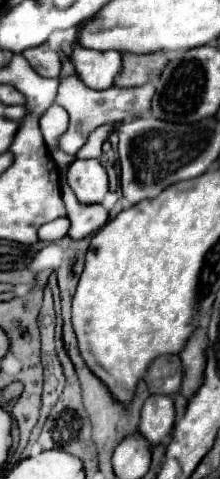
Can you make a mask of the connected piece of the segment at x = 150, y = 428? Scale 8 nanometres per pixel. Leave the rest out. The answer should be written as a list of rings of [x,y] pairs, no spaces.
[[[155,394],[145,402],[141,410],[139,432],[151,444],[151,448],[155,448],[171,432],[173,422],[175,422],[175,410],[171,398]]]

